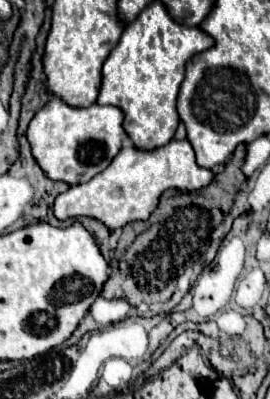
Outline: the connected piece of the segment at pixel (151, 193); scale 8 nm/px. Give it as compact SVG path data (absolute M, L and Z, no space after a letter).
M171 140L165 146L155 150L139 150L131 142L125 142L115 160L89 182L71 186L67 192L59 194L55 200L55 216L59 220L91 216L115 232L129 222L147 220L149 214L157 208L159 198L169 188L179 190L199 190L211 184L215 174L207 168L197 166L195 152L189 140Z

